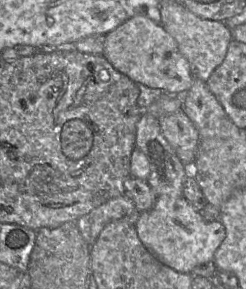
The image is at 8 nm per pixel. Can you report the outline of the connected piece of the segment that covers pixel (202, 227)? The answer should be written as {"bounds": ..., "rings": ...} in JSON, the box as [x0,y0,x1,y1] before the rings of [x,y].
{"bounds":[135,196,225,273],"rings":[[[183,196],[156,197],[152,209],[140,212],[135,229],[145,248],[162,264],[180,273],[191,273],[198,265],[213,261],[214,253],[225,238],[225,227],[220,220],[207,222]]]}

